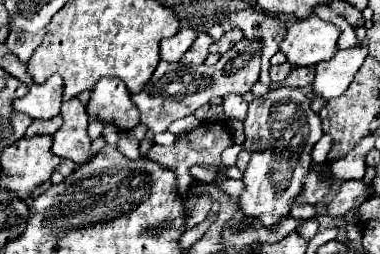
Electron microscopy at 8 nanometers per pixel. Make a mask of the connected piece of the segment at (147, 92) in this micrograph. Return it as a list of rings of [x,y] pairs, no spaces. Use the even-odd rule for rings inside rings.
[[[241,39],[241,43],[235,43],[221,59],[213,65],[181,65],[181,63],[165,63],[161,61],[143,87],[141,93],[133,95],[131,99],[135,101],[139,115],[141,115],[141,125],[147,127],[151,133],[163,133],[167,127],[191,113],[195,113],[201,105],[209,103],[211,97],[225,97],[229,93],[245,95],[251,91],[251,87],[259,81],[259,69],[261,69],[261,41],[255,39]]]

